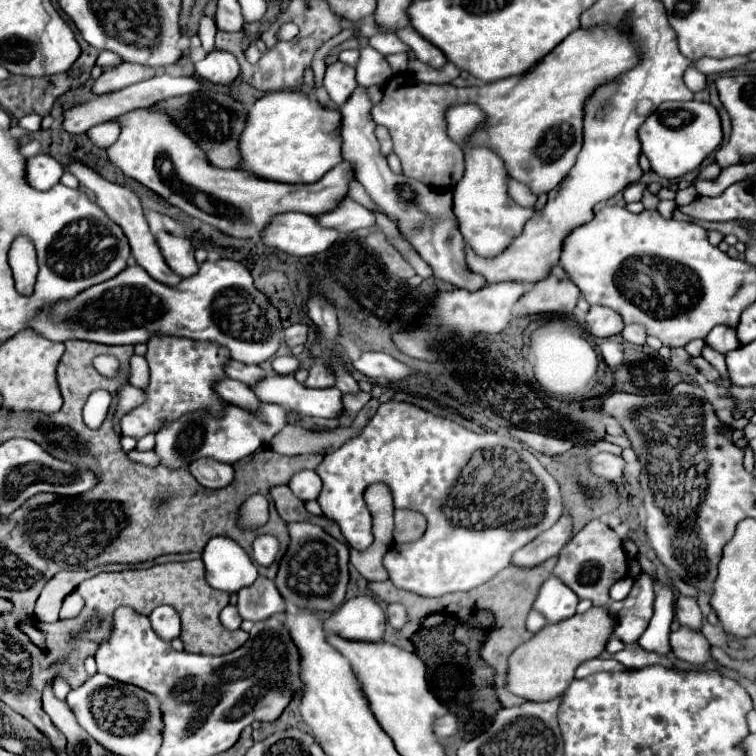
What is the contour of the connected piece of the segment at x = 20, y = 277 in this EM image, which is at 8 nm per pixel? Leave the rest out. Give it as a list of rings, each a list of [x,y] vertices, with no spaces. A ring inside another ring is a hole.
[[[18,236],[8,252],[15,287],[20,294],[30,294],[38,274],[37,252],[28,236]]]

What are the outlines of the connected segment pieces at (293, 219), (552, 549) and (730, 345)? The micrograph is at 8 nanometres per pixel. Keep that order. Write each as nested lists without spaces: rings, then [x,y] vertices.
[[[290,212],[286,216],[276,216],[260,238],[274,250],[292,256],[312,256],[328,250],[336,242],[338,232],[320,226],[316,216]]]
[[[562,514],[560,520],[550,530],[542,532],[530,544],[520,548],[514,554],[512,562],[520,564],[520,566],[528,566],[528,568],[534,564],[542,564],[544,560],[558,556],[558,552],[570,538],[572,538],[572,518],[570,518],[570,514]]]
[[[720,324],[720,326],[712,328],[712,332],[706,338],[706,344],[712,344],[718,352],[726,354],[730,350],[736,350],[740,346],[740,340],[736,336],[736,328],[730,328],[730,326]]]

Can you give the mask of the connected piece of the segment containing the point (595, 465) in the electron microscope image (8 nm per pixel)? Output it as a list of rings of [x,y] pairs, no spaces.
[[[600,452],[592,456],[592,472],[608,480],[620,480],[624,474],[624,460],[622,456]]]

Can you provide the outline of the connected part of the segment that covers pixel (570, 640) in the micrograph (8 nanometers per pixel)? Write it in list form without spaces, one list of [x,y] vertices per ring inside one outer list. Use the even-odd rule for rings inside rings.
[[[592,606],[584,614],[574,614],[572,618],[566,618],[562,622],[546,624],[528,642],[512,652],[508,666],[508,690],[532,702],[546,702],[562,696],[574,680],[576,668],[582,662],[602,654],[612,628],[612,616],[606,606]]]

